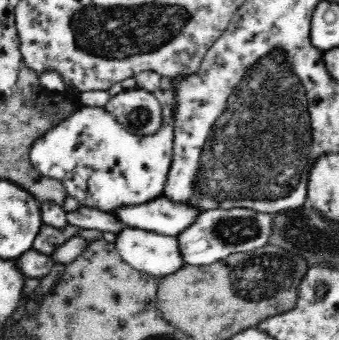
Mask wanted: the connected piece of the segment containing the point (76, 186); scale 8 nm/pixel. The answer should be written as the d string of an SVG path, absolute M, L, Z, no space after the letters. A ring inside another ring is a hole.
M182 76L179 78L171 78L172 83L168 90L159 88L155 92L156 97L160 99L160 103L162 103L162 107L164 107L164 110L162 110L162 113L164 113L164 124L162 124L162 128L160 128L161 130L157 134L143 138L130 135L114 118L114 115L112 115L110 111L106 110L106 107L94 107L81 104L74 112L70 113L70 116L62 119L56 126L54 126L54 128L51 128L49 132L46 132L40 139L36 140L36 142L32 144L32 148L30 148L29 151L30 162L32 162L34 167L36 167L42 175L48 176L51 179L59 180L66 187L68 196L77 200L82 207L95 208L96 210L101 210L102 212L106 212L111 215L114 215L114 212L116 212L118 208L124 208L124 206L138 206L138 204L144 204L146 202L150 202L150 200L161 197L164 193L164 188L166 188L166 180L168 180L168 172L173 160L174 131L171 129L171 102L173 101L171 88L173 87L176 79L182 80L182 78Z

